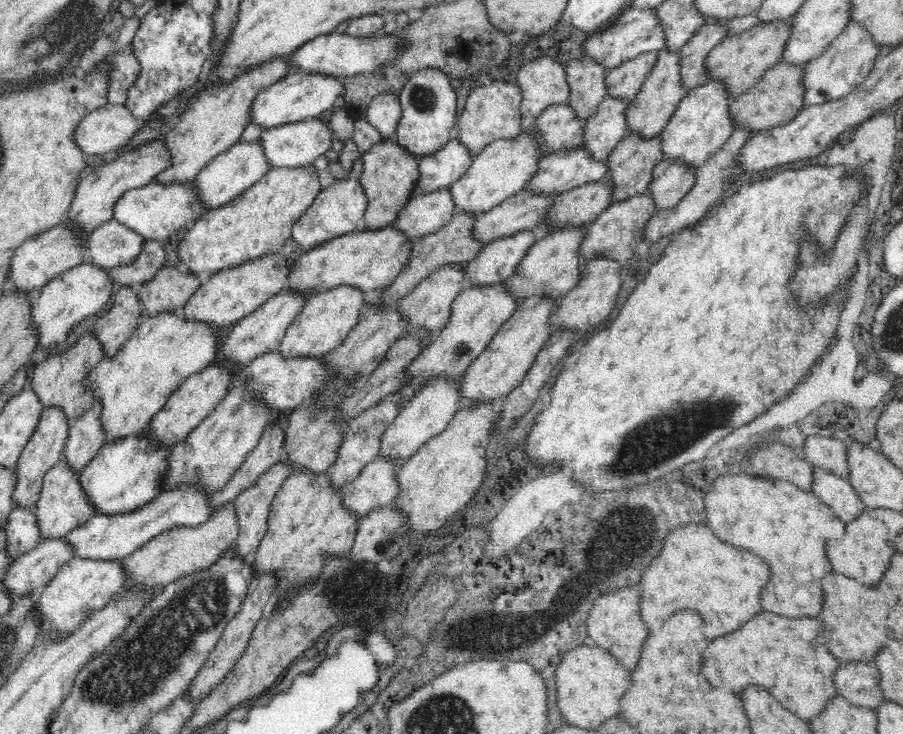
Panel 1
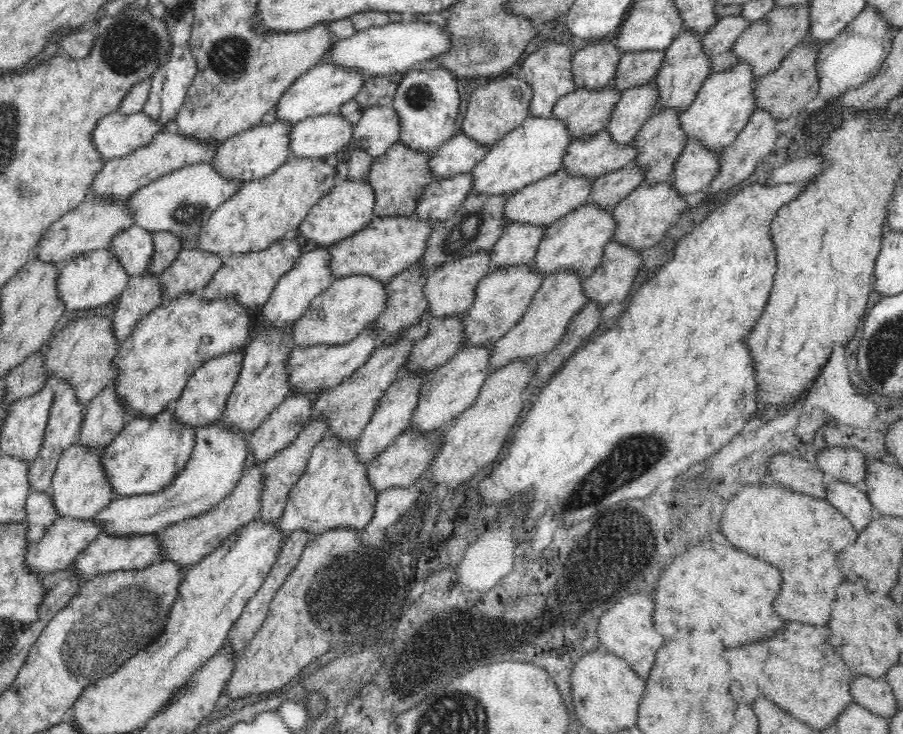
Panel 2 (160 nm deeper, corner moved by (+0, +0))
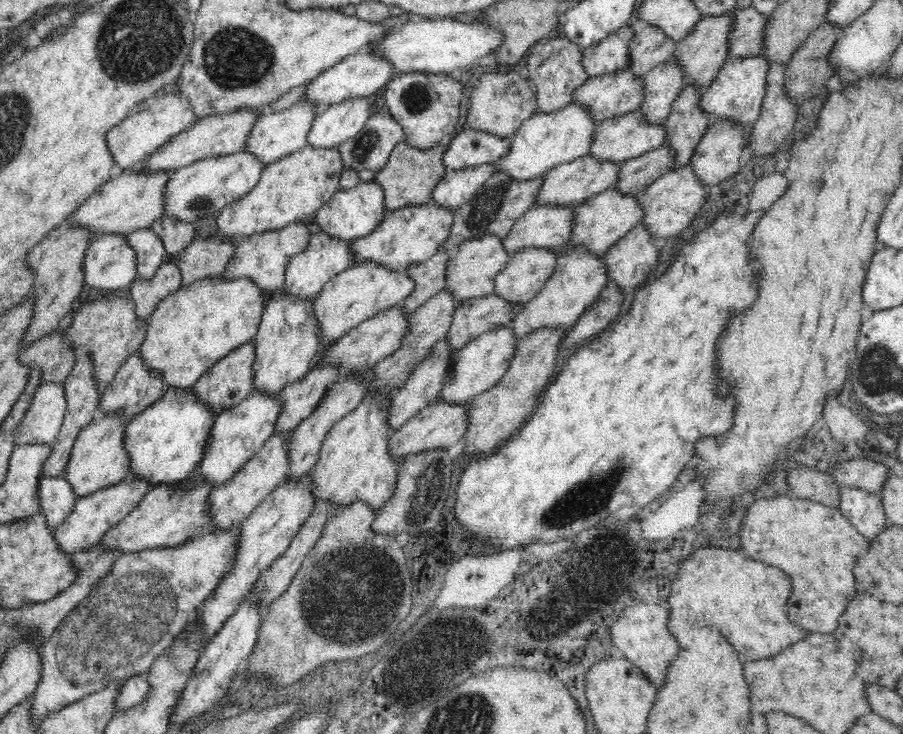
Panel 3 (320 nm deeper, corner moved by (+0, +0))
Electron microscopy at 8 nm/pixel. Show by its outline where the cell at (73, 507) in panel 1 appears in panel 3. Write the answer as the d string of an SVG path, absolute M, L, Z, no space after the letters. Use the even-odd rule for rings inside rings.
M122 410L113 411L111 414L99 414L79 432L76 444L73 444L72 456L64 471L64 477L73 488L78 498L86 498L94 492L103 490L104 487L115 486L122 479L130 475L129 455L125 450L125 429L130 420L125 418Z

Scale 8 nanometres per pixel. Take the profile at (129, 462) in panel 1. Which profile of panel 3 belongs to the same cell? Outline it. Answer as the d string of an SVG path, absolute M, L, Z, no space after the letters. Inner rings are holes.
M192 387L165 390L162 396L138 413L125 429L125 450L129 455L131 478L142 478L150 487L163 486L165 483L175 483L184 478L190 478L197 471L206 454L206 446L210 442L210 430L213 428L218 412L205 406L194 394Z

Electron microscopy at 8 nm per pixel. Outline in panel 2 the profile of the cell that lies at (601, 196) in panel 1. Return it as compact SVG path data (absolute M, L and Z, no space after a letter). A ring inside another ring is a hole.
M626 164L618 170L603 174L594 180L590 202L599 204L600 208L613 210L637 186L642 186L644 180L644 170Z

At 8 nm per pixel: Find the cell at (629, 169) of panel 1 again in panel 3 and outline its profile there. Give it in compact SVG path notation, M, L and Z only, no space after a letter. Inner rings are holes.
M686 84L666 119L668 144L677 152L676 164L681 166L690 164L696 145L715 122L713 116L706 114L700 107L702 90Z

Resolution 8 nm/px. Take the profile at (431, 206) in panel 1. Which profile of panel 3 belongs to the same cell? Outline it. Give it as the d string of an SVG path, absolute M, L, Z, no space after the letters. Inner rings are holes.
M494 163L466 167L459 171L448 170L433 188L432 202L455 210L472 199L494 173Z

